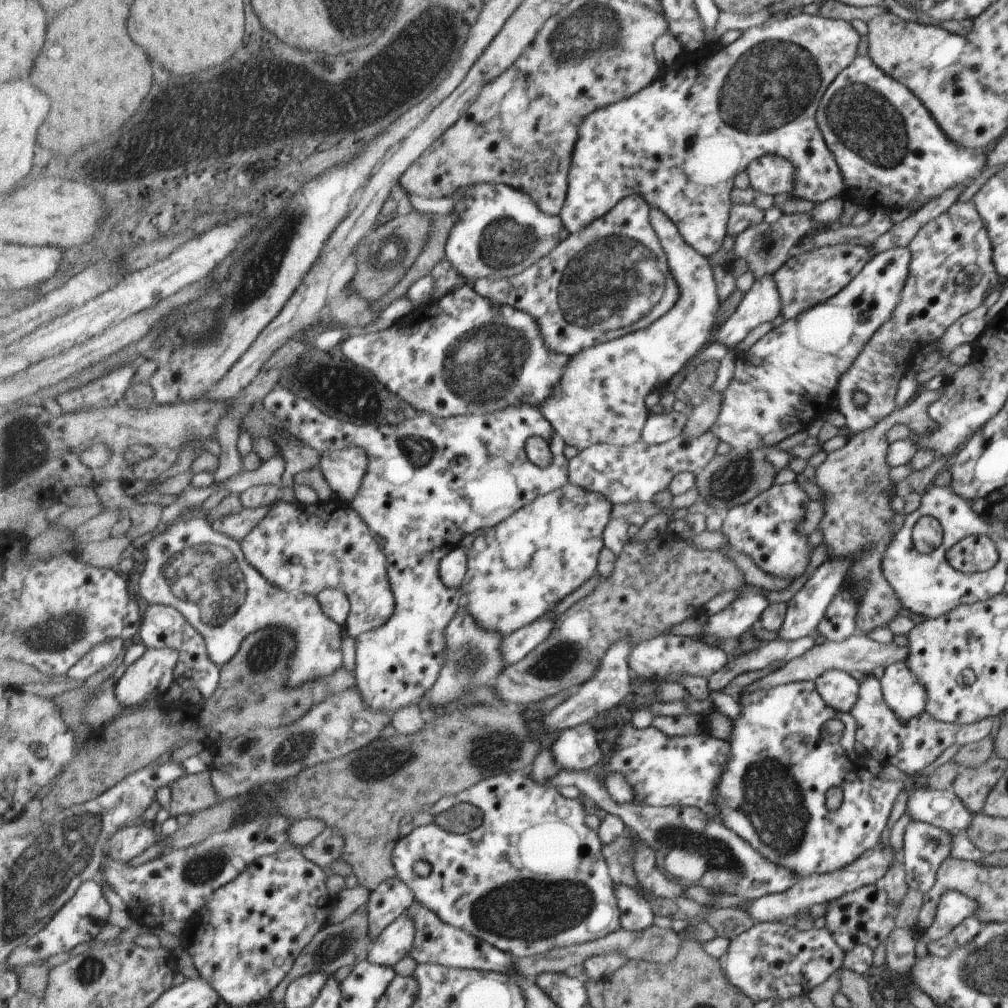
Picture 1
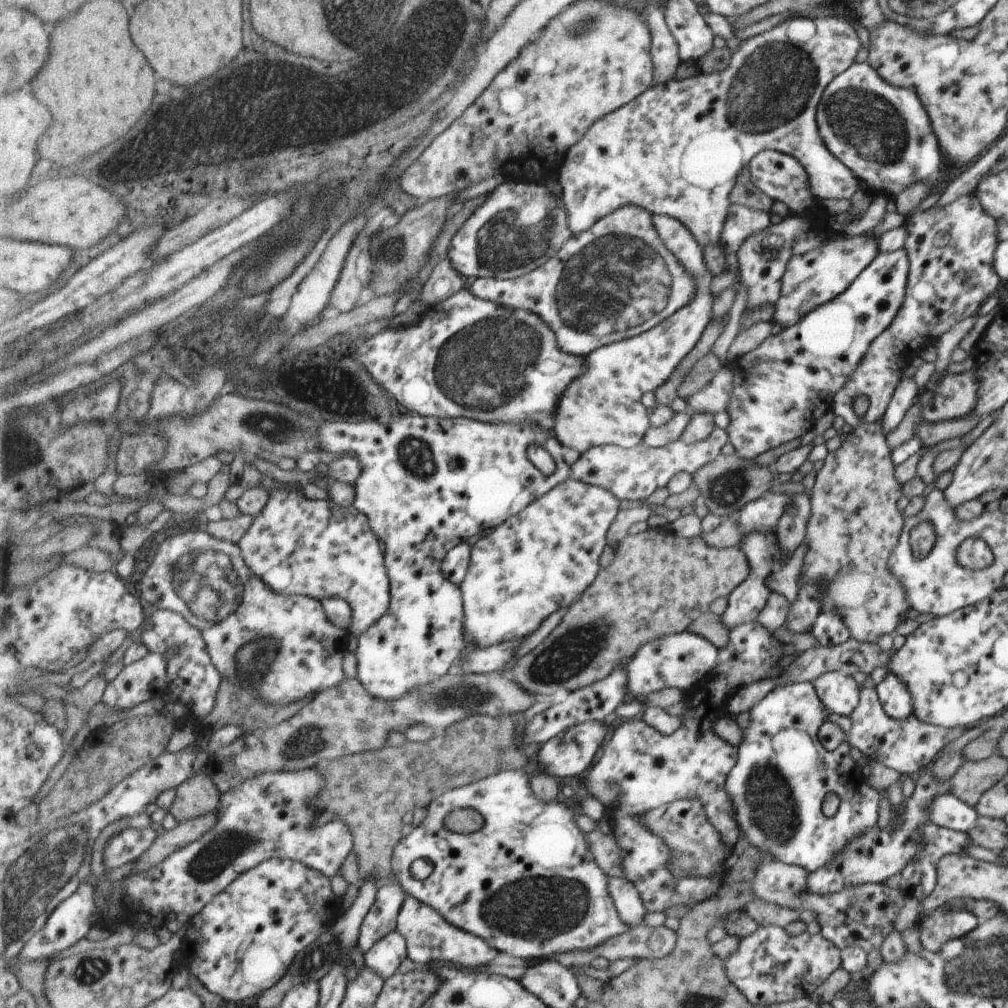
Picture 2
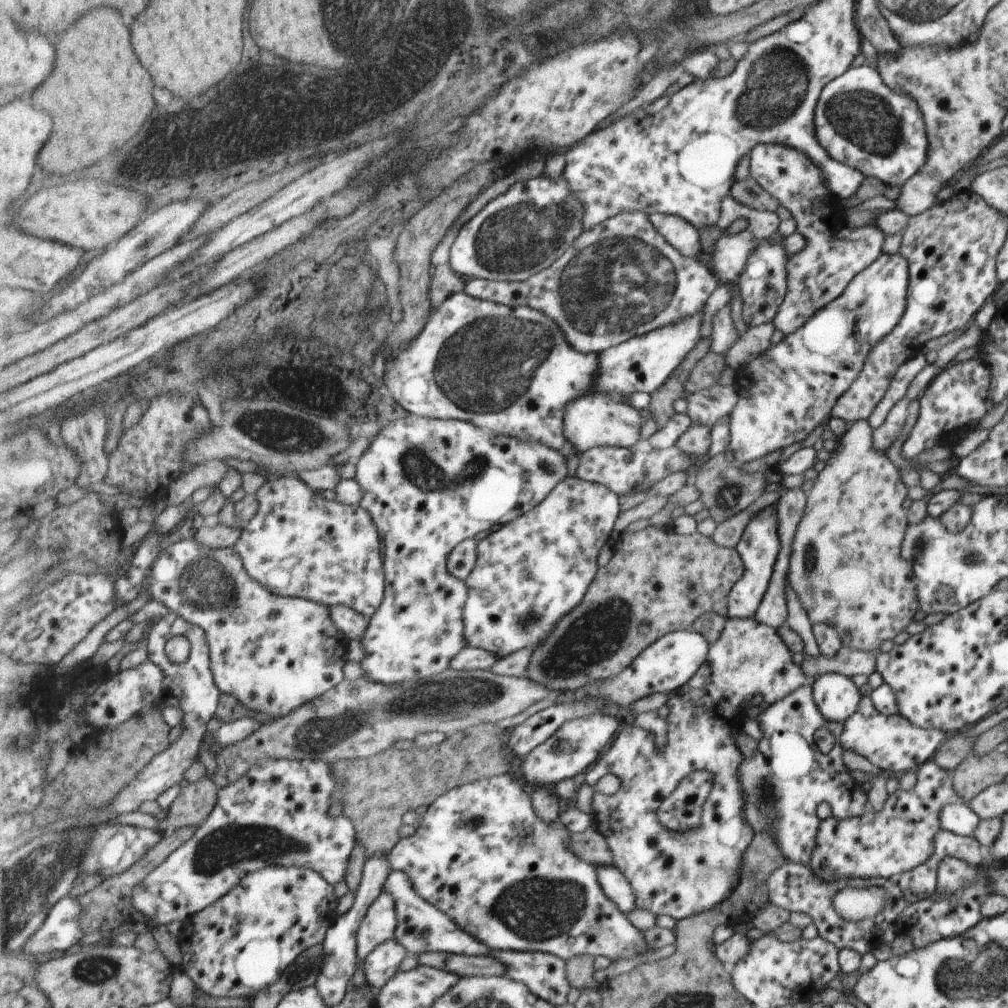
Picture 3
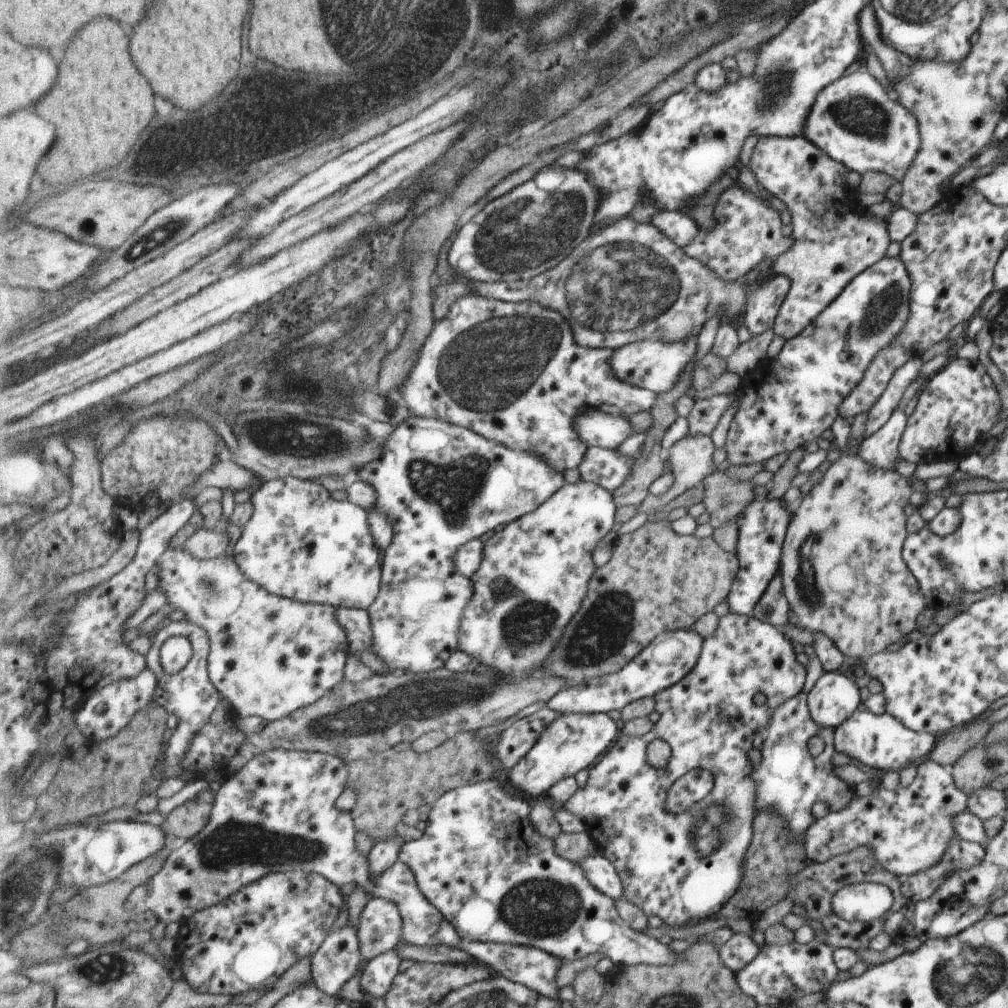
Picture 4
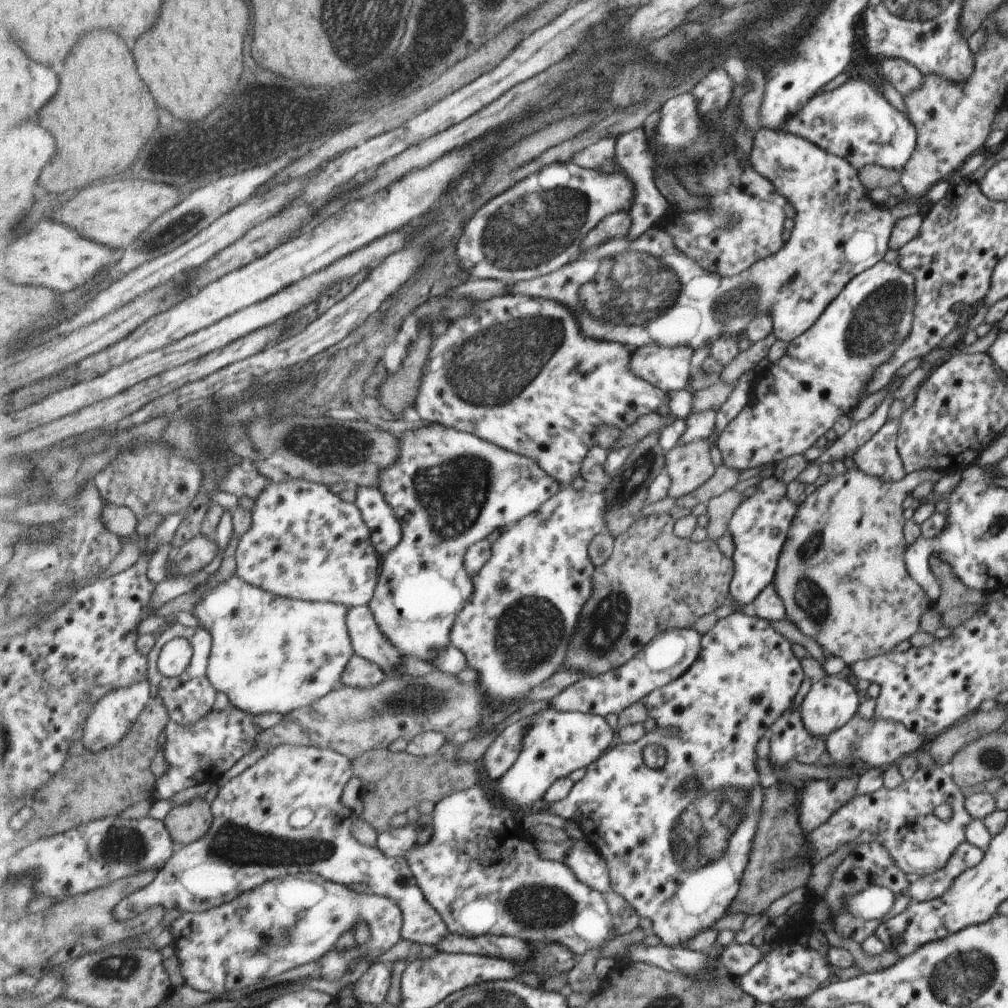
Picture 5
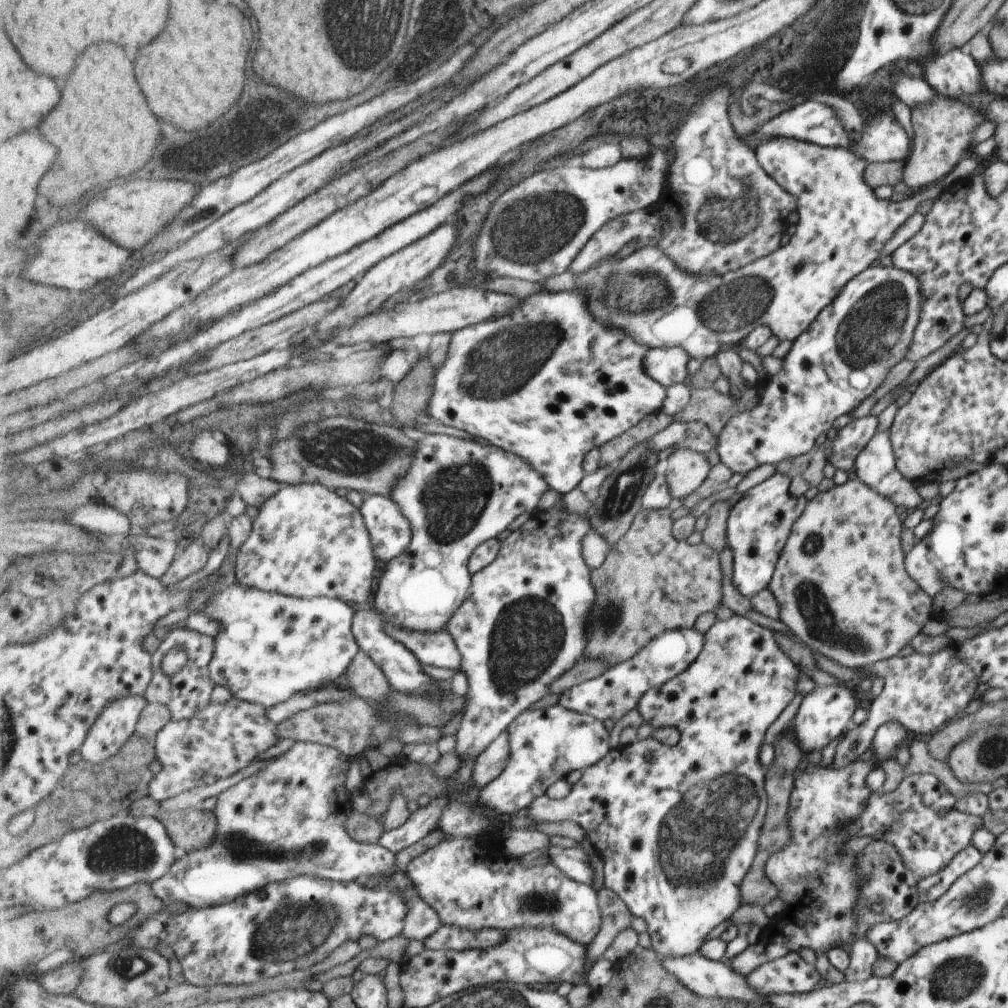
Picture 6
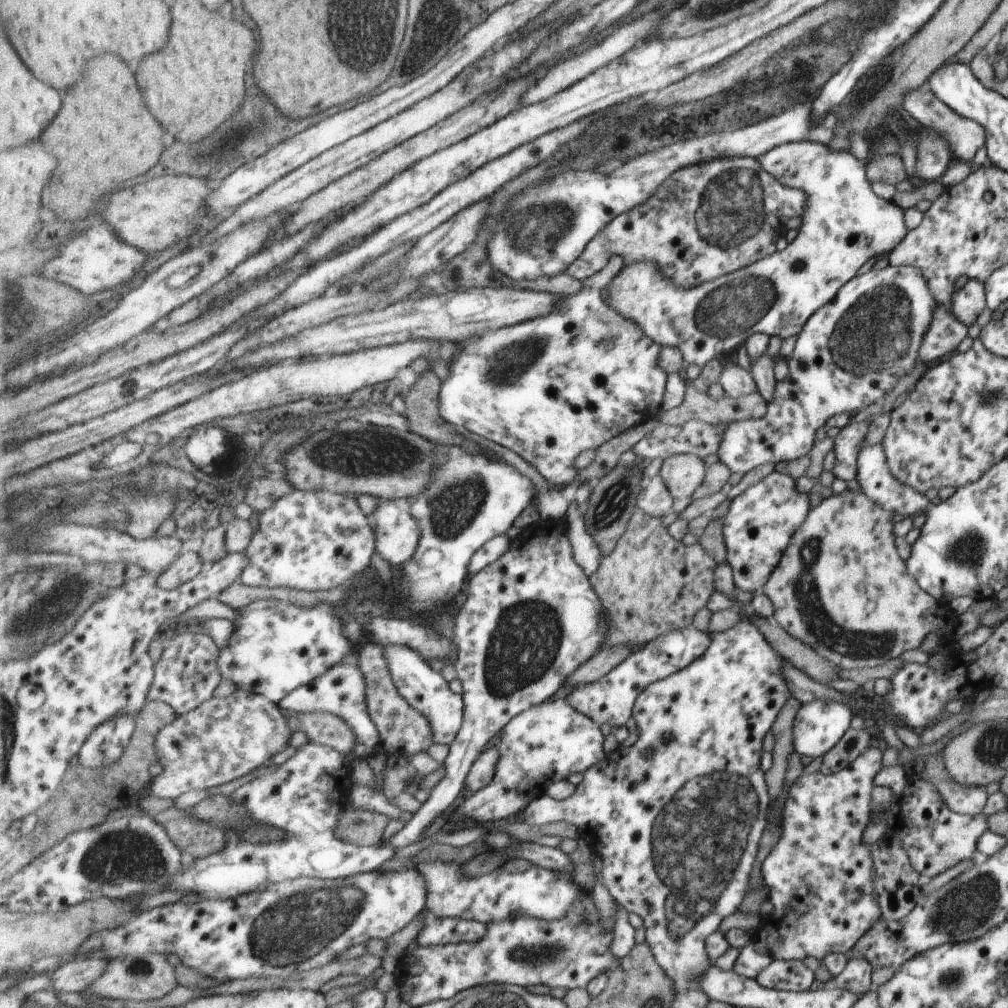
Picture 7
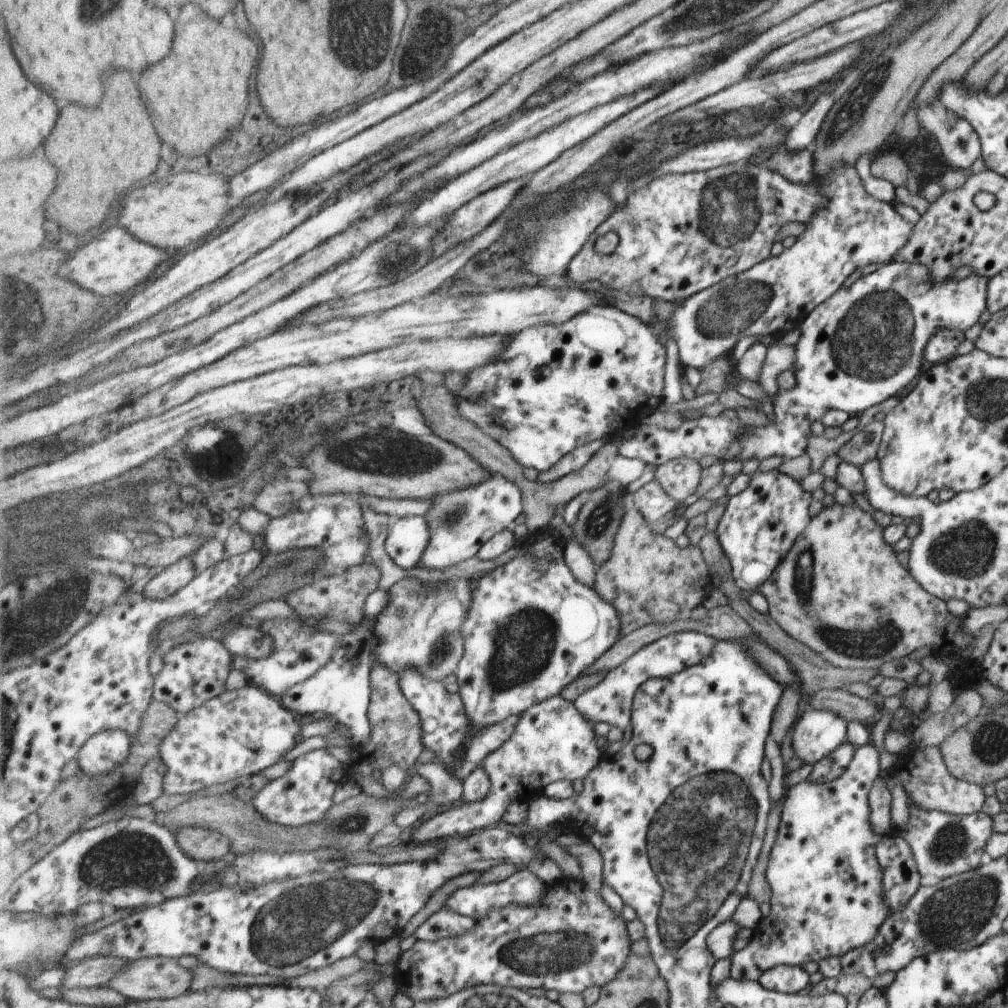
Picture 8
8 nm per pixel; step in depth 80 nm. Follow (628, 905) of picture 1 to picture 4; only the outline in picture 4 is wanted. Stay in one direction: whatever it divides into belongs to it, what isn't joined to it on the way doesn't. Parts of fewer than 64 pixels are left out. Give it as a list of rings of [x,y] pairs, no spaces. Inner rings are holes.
[[[600,851],[596,855],[586,856],[578,863],[585,871],[585,876],[588,876],[593,883],[593,886],[614,898],[615,902],[617,899],[625,898],[619,873],[615,870],[613,863],[603,856]]]

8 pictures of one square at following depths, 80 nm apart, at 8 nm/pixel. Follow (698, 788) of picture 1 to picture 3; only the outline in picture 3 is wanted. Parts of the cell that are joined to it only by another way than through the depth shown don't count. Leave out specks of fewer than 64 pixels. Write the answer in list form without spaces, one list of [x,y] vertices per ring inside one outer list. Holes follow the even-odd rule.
[[[754,617],[726,618],[717,640],[709,643],[707,661],[687,684],[667,695],[665,705],[669,713],[664,719],[668,739],[663,750],[657,753],[655,736],[651,732],[631,724],[623,728],[587,771],[585,780],[591,786],[595,786],[605,774],[614,774],[620,780],[616,793],[595,792],[593,795],[592,809],[595,812],[592,826],[605,837],[613,863],[631,883],[637,907],[647,909],[656,916],[671,916],[677,921],[720,905],[740,881],[741,861],[744,850],[752,842],[753,830],[744,818],[744,787],[738,781],[738,770],[746,758],[741,742],[737,742],[737,735],[743,733],[744,718],[756,721],[765,707],[808,682],[808,676],[791,661],[791,656],[778,630],[773,627],[758,623]],[[757,695],[761,696],[760,702],[753,705],[752,700]],[[700,770],[706,770],[712,776],[712,787],[701,812],[705,826],[697,826],[697,830],[691,832],[675,832],[664,827],[657,818],[657,810],[666,806],[666,798],[689,774]]]

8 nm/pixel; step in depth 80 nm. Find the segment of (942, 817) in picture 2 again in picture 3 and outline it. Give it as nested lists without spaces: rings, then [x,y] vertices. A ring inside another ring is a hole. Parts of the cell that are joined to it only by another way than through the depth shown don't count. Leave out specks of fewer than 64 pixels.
[[[963,801],[945,805],[940,810],[940,828],[962,837],[973,837],[978,816]]]

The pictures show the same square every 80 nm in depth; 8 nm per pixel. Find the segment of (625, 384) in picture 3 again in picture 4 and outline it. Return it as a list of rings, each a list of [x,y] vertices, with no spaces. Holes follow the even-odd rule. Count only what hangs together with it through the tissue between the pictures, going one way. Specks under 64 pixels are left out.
[[[687,337],[684,341],[677,342],[647,339],[616,349],[611,362],[620,379],[659,394],[670,389],[678,381],[680,374],[694,355],[694,350],[695,337]],[[590,409],[577,417],[576,429],[589,447],[598,446],[616,450],[631,434],[632,424],[629,419]]]

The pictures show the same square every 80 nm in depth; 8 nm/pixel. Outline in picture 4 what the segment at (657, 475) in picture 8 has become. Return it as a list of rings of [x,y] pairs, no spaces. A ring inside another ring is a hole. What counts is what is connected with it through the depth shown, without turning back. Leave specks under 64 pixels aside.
[[[685,436],[680,438],[675,444],[672,444],[665,452],[664,455],[666,462],[668,463],[668,470],[672,474],[673,482],[671,486],[663,492],[663,494],[654,494],[649,493],[649,496],[645,499],[645,502],[642,504],[643,510],[655,510],[659,506],[665,506],[670,500],[673,500],[675,497],[687,492],[690,488],[693,488],[695,485],[698,485],[702,480],[709,476],[715,466],[712,461],[712,452],[714,449],[714,444],[711,442],[710,437],[708,436]]]

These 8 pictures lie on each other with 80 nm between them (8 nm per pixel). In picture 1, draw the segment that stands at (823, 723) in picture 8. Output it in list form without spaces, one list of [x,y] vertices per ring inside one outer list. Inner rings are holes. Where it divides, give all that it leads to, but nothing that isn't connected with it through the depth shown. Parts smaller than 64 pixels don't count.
[[[829,669],[815,680],[817,694],[827,706],[840,713],[847,713],[857,700],[858,684],[846,672]]]

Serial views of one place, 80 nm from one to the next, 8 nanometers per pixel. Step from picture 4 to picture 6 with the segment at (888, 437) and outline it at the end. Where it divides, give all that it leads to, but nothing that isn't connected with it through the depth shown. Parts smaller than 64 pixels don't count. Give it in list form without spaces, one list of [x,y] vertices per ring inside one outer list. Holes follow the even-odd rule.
[[[888,432],[877,433],[869,439],[869,442],[861,449],[854,460],[854,472],[865,486],[874,489],[878,495],[893,502],[894,506],[901,506],[907,511],[915,510],[925,503],[916,491],[913,482],[904,479],[894,465],[892,448],[888,439]]]

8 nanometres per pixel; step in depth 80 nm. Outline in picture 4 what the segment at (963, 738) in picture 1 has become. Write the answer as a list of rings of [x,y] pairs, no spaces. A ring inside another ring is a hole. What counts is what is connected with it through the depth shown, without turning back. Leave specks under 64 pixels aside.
[[[859,703],[853,714],[834,728],[833,734],[832,745],[835,752],[841,752],[847,758],[857,760],[864,769],[879,774],[899,771],[907,764],[917,764],[927,758],[937,738],[929,733],[909,730],[902,722],[885,712],[874,715],[863,703]]]

